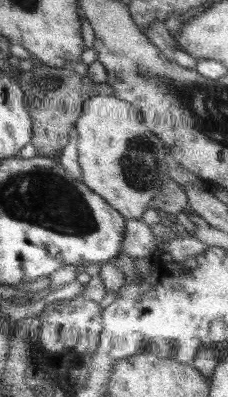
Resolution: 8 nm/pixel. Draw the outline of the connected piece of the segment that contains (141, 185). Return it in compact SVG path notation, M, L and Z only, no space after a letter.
M97 95L88 98L82 108L81 116L76 120L75 127L78 133L77 152L81 171L78 179L119 211L126 220L140 219L149 209L156 192L164 187L163 181L170 178L166 170L165 159L168 150L165 143L143 123L139 109L116 96Z

